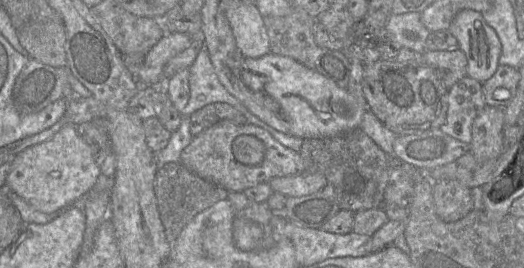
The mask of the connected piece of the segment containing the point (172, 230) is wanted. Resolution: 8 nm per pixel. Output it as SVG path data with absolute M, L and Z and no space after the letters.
M170 162L159 166L154 182L154 193L165 236L173 245L183 228L201 211L227 198L229 191L203 179L187 169L181 162Z

